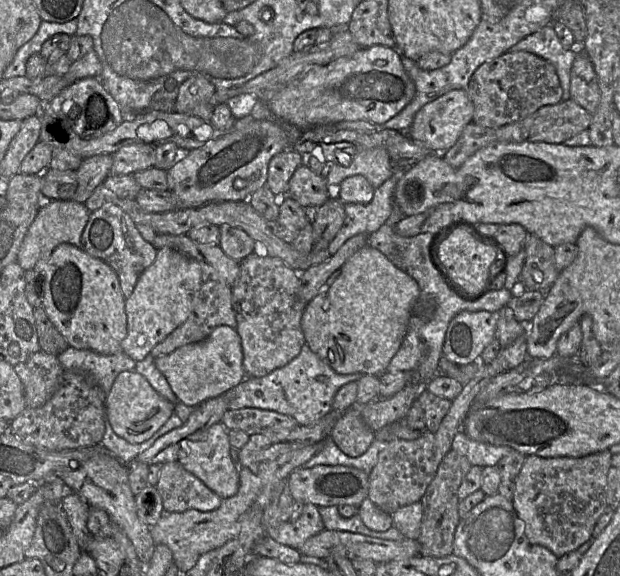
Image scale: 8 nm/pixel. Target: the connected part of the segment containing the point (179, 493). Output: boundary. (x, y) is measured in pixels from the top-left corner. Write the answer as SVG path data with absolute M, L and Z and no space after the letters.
M179 461L161 466L156 484L165 513L196 509L202 512L219 508L222 498L211 491L200 479L187 471Z

